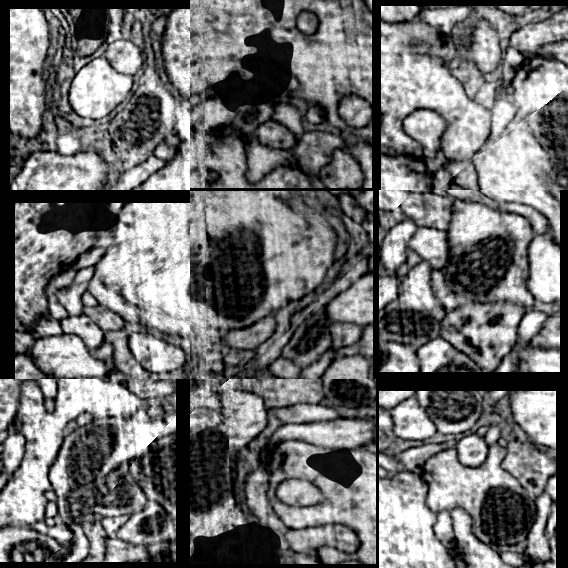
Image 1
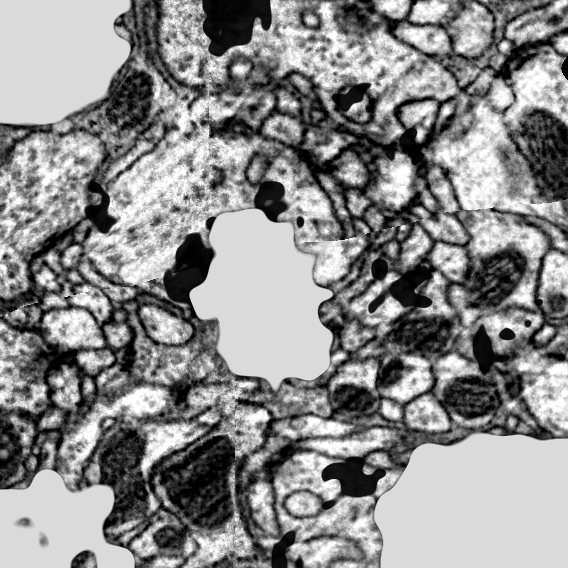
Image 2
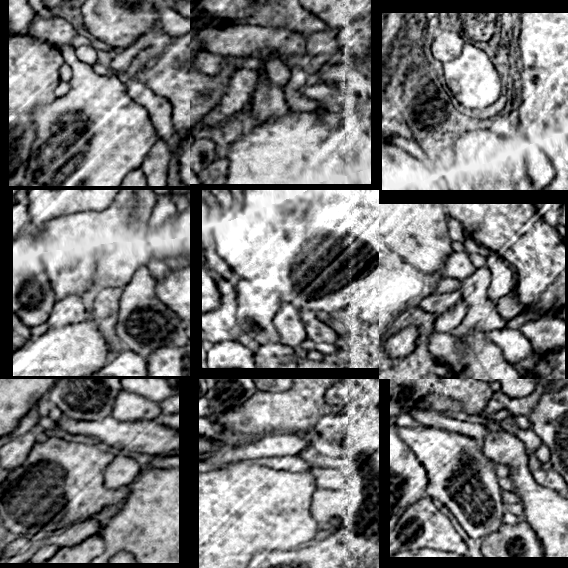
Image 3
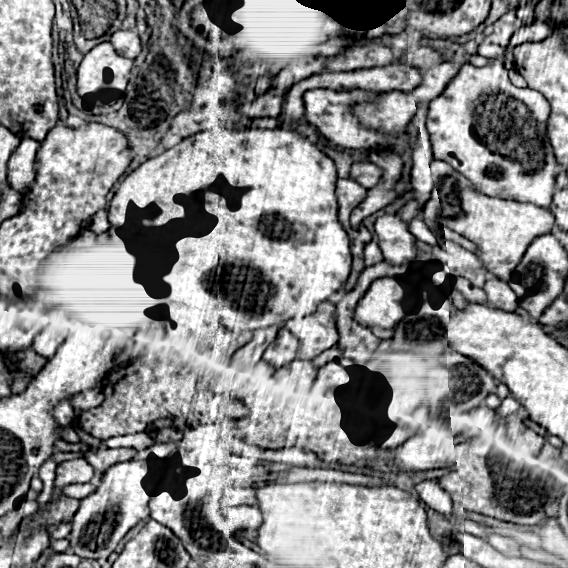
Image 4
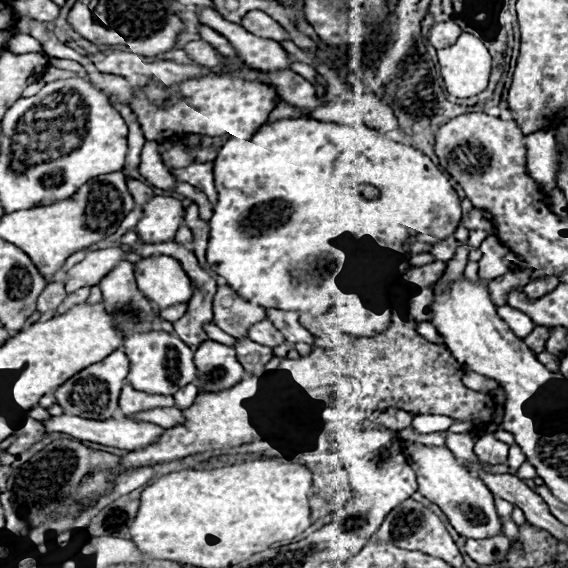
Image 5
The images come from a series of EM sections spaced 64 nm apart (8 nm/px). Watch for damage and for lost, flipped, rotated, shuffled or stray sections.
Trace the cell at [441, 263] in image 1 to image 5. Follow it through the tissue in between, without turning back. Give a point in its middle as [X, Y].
[96, 264]

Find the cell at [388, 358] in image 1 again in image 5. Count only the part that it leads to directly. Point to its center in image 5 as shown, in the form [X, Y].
[160, 364]

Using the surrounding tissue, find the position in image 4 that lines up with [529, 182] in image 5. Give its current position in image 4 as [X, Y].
[43, 187]

